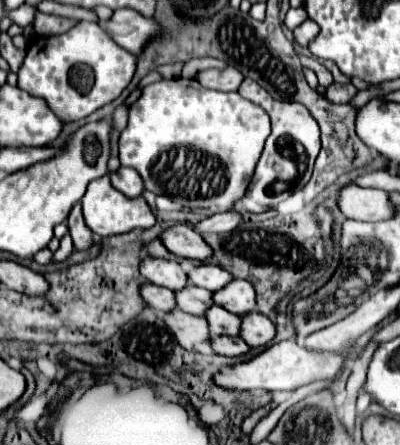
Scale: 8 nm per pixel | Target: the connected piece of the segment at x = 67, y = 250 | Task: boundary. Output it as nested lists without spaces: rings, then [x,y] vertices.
[[[70,236],[62,238],[60,248],[58,248],[58,250],[54,252],[54,256],[52,256],[52,262],[64,262],[64,260],[72,254],[72,250],[74,250],[74,246],[72,246],[72,238],[70,238]]]

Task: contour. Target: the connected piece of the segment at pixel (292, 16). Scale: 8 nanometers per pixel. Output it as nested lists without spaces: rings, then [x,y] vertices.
[[[290,8],[290,10],[286,12],[284,24],[286,24],[286,28],[294,30],[294,28],[296,28],[296,26],[300,26],[306,18],[308,18],[308,14],[306,14],[306,10],[304,10],[304,8]]]

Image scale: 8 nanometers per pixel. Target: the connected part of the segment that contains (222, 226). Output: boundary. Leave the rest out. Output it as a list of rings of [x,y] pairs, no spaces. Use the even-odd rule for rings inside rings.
[[[226,210],[226,212],[218,212],[202,222],[198,222],[194,228],[194,232],[198,234],[204,234],[204,232],[216,232],[216,234],[222,234],[222,232],[230,232],[234,230],[236,226],[240,224],[240,212],[238,210]]]

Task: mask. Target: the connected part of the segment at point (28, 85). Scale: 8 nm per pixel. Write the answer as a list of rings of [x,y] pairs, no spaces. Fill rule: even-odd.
[[[78,22],[60,36],[38,38],[30,44],[24,64],[18,70],[18,88],[46,100],[48,108],[62,122],[76,122],[110,104],[130,84],[136,70],[136,56],[122,50],[94,22]]]

